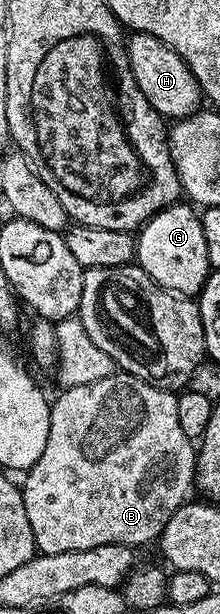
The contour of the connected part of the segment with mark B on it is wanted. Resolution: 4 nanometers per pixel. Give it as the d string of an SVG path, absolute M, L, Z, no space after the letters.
M115 372L95 384L70 386L60 391L57 402L52 403L49 411L49 431L47 432L47 448L43 448L43 456L24 475L23 504L27 508L27 520L31 520L33 545L40 553L58 554L59 552L75 552L87 548L99 548L103 544L117 544L119 546L132 546L140 548L148 542L156 543L161 537L167 520L180 506L184 506L190 497L189 489L195 486L197 473L197 450L194 439L183 432L179 424L179 408L177 407L177 394L172 390L160 390L157 386L147 384L135 376L124 372Z

